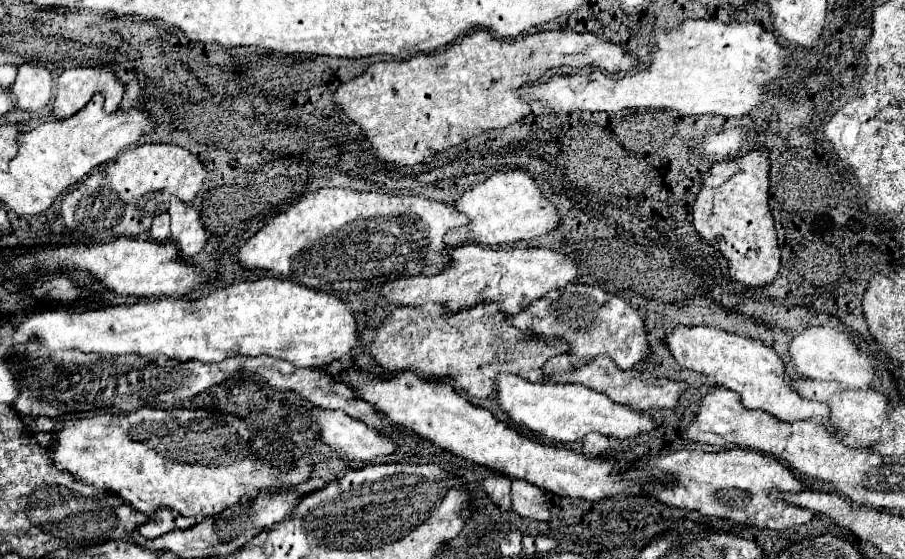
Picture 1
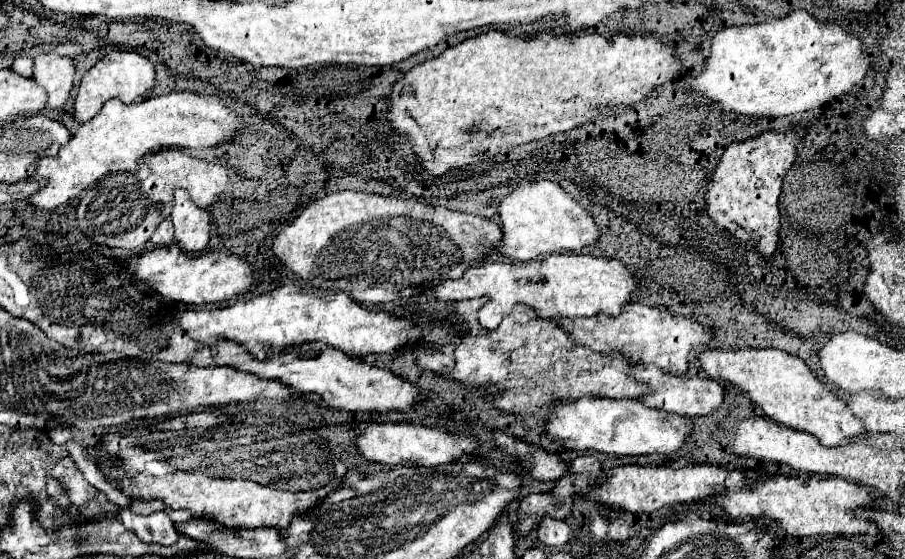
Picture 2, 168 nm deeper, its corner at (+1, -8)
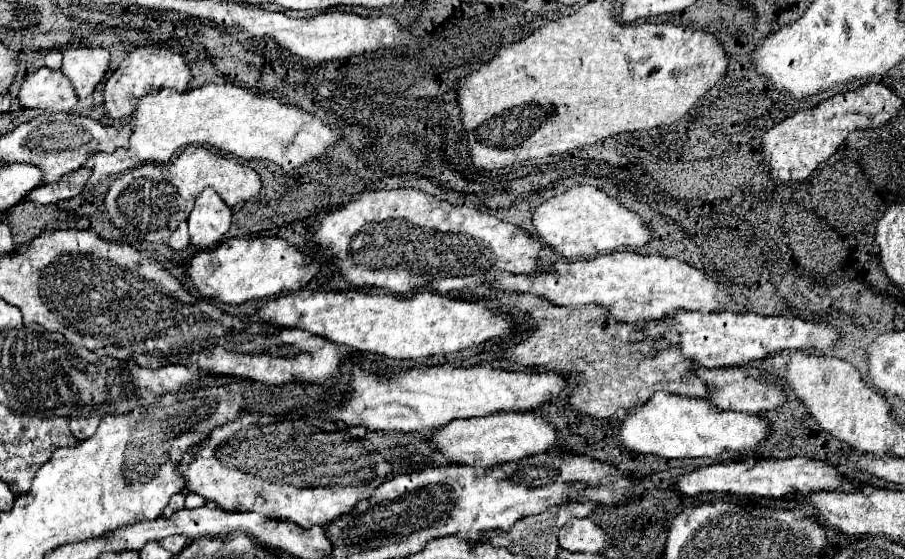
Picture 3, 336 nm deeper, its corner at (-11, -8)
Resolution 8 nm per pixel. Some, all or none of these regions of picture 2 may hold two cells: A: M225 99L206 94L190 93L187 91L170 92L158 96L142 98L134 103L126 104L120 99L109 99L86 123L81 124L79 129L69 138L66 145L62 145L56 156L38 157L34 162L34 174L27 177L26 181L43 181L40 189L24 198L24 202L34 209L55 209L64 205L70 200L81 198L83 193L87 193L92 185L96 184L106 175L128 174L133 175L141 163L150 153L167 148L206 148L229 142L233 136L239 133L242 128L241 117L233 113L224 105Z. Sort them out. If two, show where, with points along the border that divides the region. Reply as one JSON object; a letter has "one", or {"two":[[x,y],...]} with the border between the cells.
{"A":"one"}

